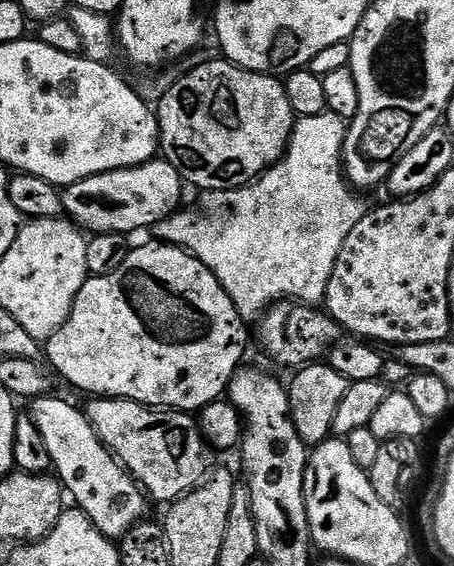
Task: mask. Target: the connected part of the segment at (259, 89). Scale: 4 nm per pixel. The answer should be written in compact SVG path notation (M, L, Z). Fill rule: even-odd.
M217 60L206 61L184 74L156 105L161 156L176 167L187 186L195 185L198 191L240 189L261 177L286 154L296 120L286 86L277 76L253 73L228 60Z

